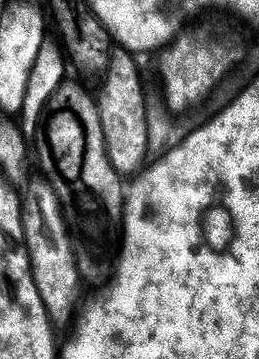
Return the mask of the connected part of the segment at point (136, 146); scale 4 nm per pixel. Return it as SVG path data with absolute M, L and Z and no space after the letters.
M121 48L113 49L109 68L104 74L104 86L97 101L108 157L116 172L124 178L141 173L147 165L148 152L152 150L148 122L150 110L146 106L144 86L135 60L133 53Z

